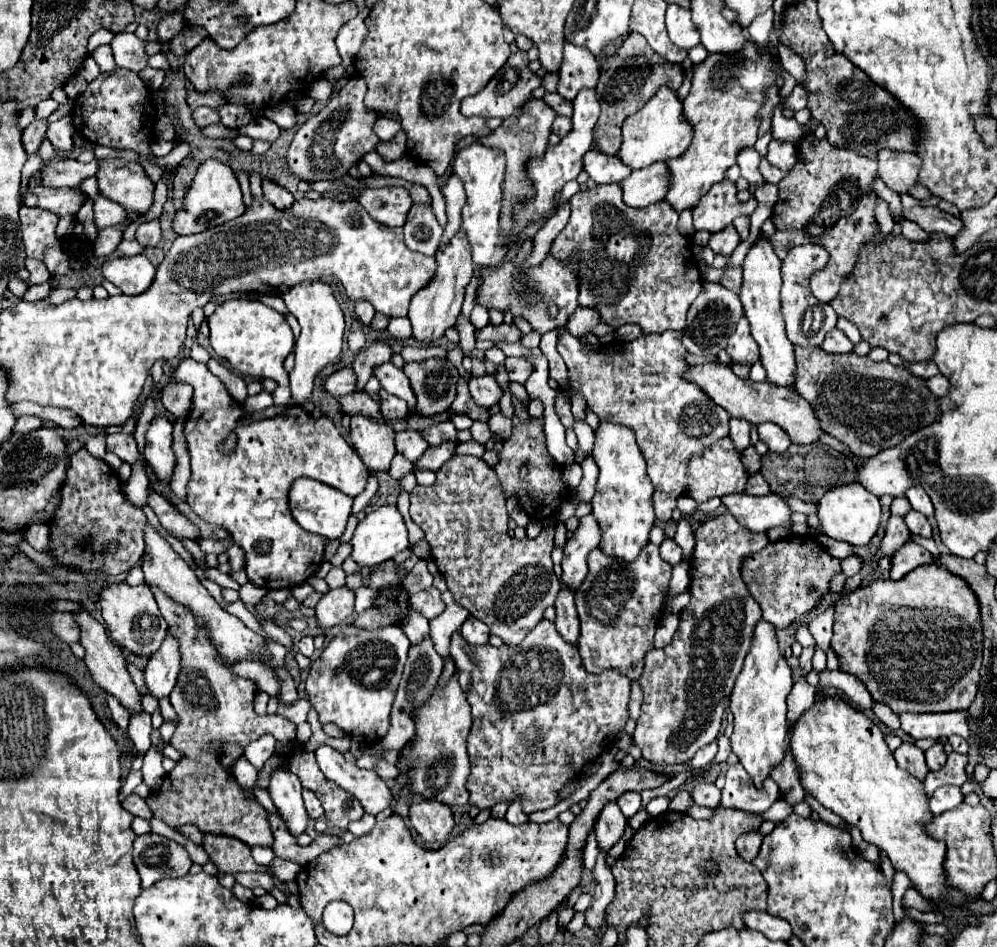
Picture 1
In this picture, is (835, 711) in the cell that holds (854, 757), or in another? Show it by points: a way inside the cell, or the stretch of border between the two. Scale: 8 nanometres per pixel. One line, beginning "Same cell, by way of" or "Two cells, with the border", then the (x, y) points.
Same cell, by way of (852, 742)

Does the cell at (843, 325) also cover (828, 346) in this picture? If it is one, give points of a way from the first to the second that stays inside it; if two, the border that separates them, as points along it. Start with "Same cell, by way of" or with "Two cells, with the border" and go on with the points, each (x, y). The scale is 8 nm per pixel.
Two cells, with the border (836, 328), (842, 331), (842, 333), (844, 333), (844, 335), (846, 335), (846, 337), (848, 337), (848, 339), (850, 339), (850, 341), (854, 345)

